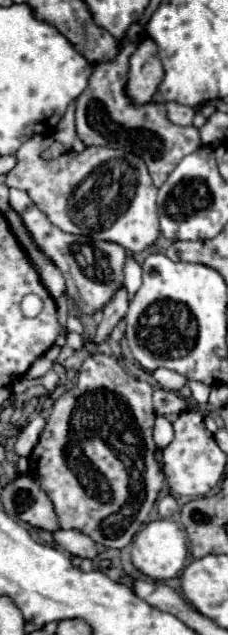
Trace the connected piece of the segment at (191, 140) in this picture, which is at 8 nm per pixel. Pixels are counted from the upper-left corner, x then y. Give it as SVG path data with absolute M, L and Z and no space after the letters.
M125 41L119 55L109 63L97 63L93 75L89 77L89 87L75 101L75 127L77 135L85 147L111 147L131 151L147 163L149 175L155 187L161 187L177 163L201 147L199 129L179 127L167 119L165 103L143 103L137 105L133 99L123 93L127 87L129 57L135 51L137 43Z

